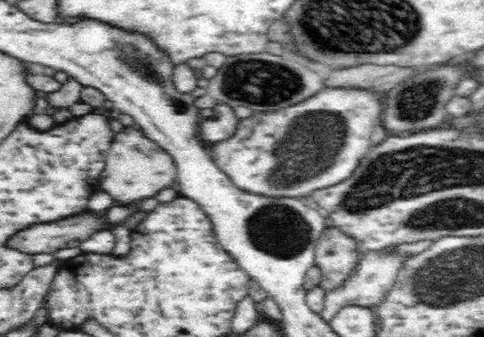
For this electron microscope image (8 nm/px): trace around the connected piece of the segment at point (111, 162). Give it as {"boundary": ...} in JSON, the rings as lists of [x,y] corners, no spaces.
{"boundary":[[[125,126],[121,131],[113,132],[108,155],[105,171],[99,177],[98,189],[105,190],[116,201],[141,201],[157,195],[161,189],[171,187],[173,181],[176,181],[178,172],[174,159],[139,127]]]}

